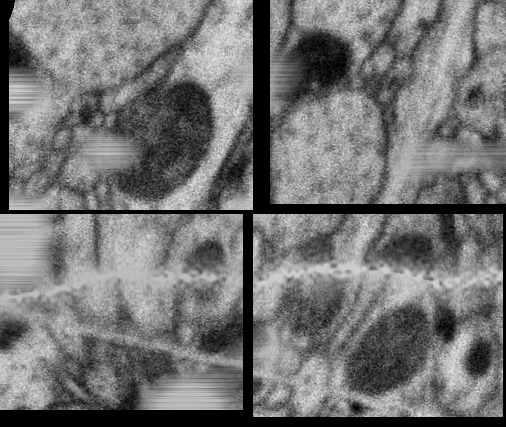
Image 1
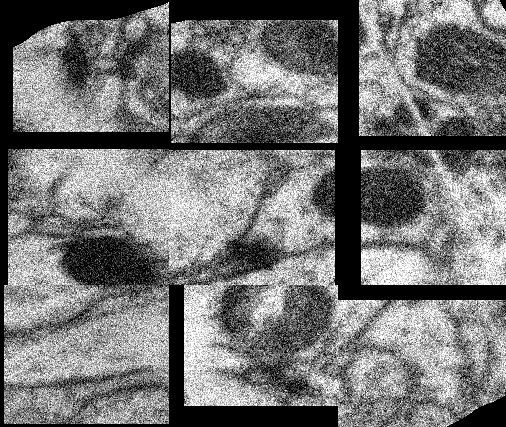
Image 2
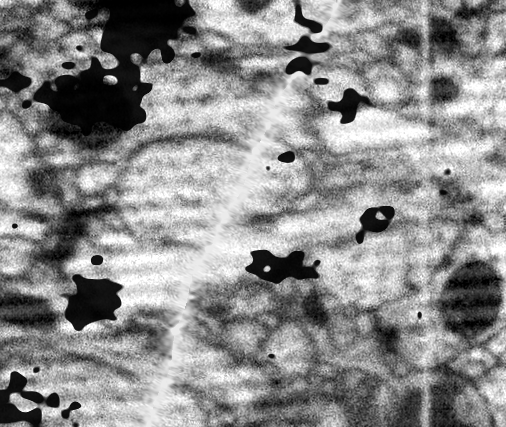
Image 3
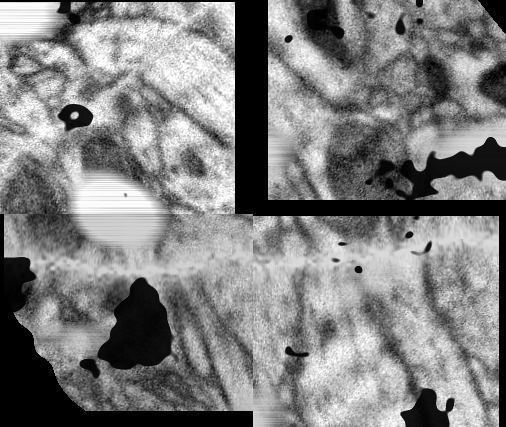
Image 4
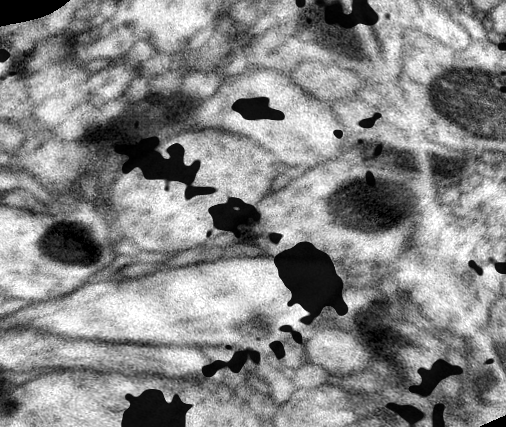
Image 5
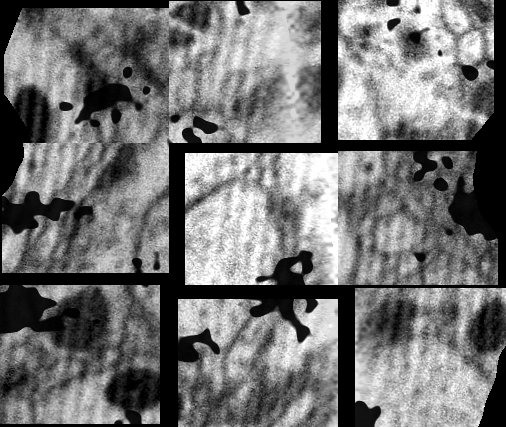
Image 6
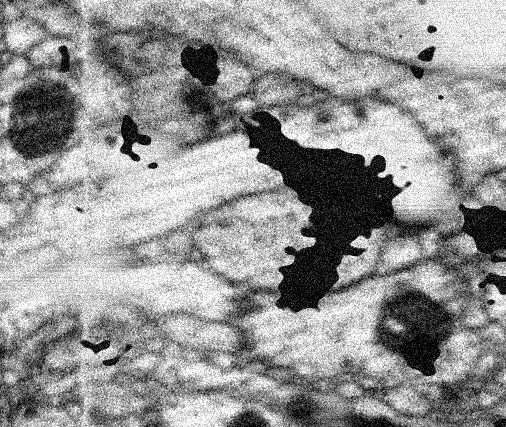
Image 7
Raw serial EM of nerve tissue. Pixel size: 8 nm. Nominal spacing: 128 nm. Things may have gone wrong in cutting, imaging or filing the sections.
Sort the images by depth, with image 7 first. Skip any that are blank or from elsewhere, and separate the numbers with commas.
7, 3, 6, 5, 2, 1, 4

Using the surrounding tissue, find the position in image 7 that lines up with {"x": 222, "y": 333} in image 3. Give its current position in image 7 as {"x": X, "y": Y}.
{"x": 289, "y": 83}

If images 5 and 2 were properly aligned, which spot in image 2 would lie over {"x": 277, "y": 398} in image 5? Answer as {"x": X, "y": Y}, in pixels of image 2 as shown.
{"x": 321, "y": 388}

